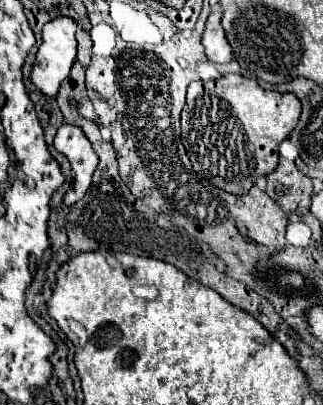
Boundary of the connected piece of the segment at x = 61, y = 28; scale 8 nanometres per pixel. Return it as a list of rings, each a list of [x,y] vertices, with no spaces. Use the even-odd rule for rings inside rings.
[[[55,17],[43,27],[43,43],[35,55],[31,81],[49,97],[55,97],[69,79],[77,59],[77,23],[71,17]]]

